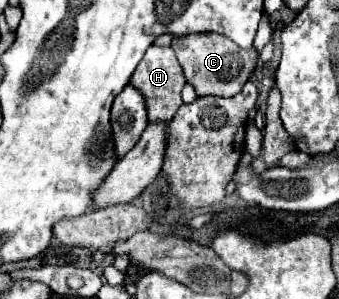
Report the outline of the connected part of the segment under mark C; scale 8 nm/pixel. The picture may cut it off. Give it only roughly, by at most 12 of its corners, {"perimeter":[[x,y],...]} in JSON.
{"perimeter":[[220,33],[174,37],[198,97],[236,95],[258,61]]}

